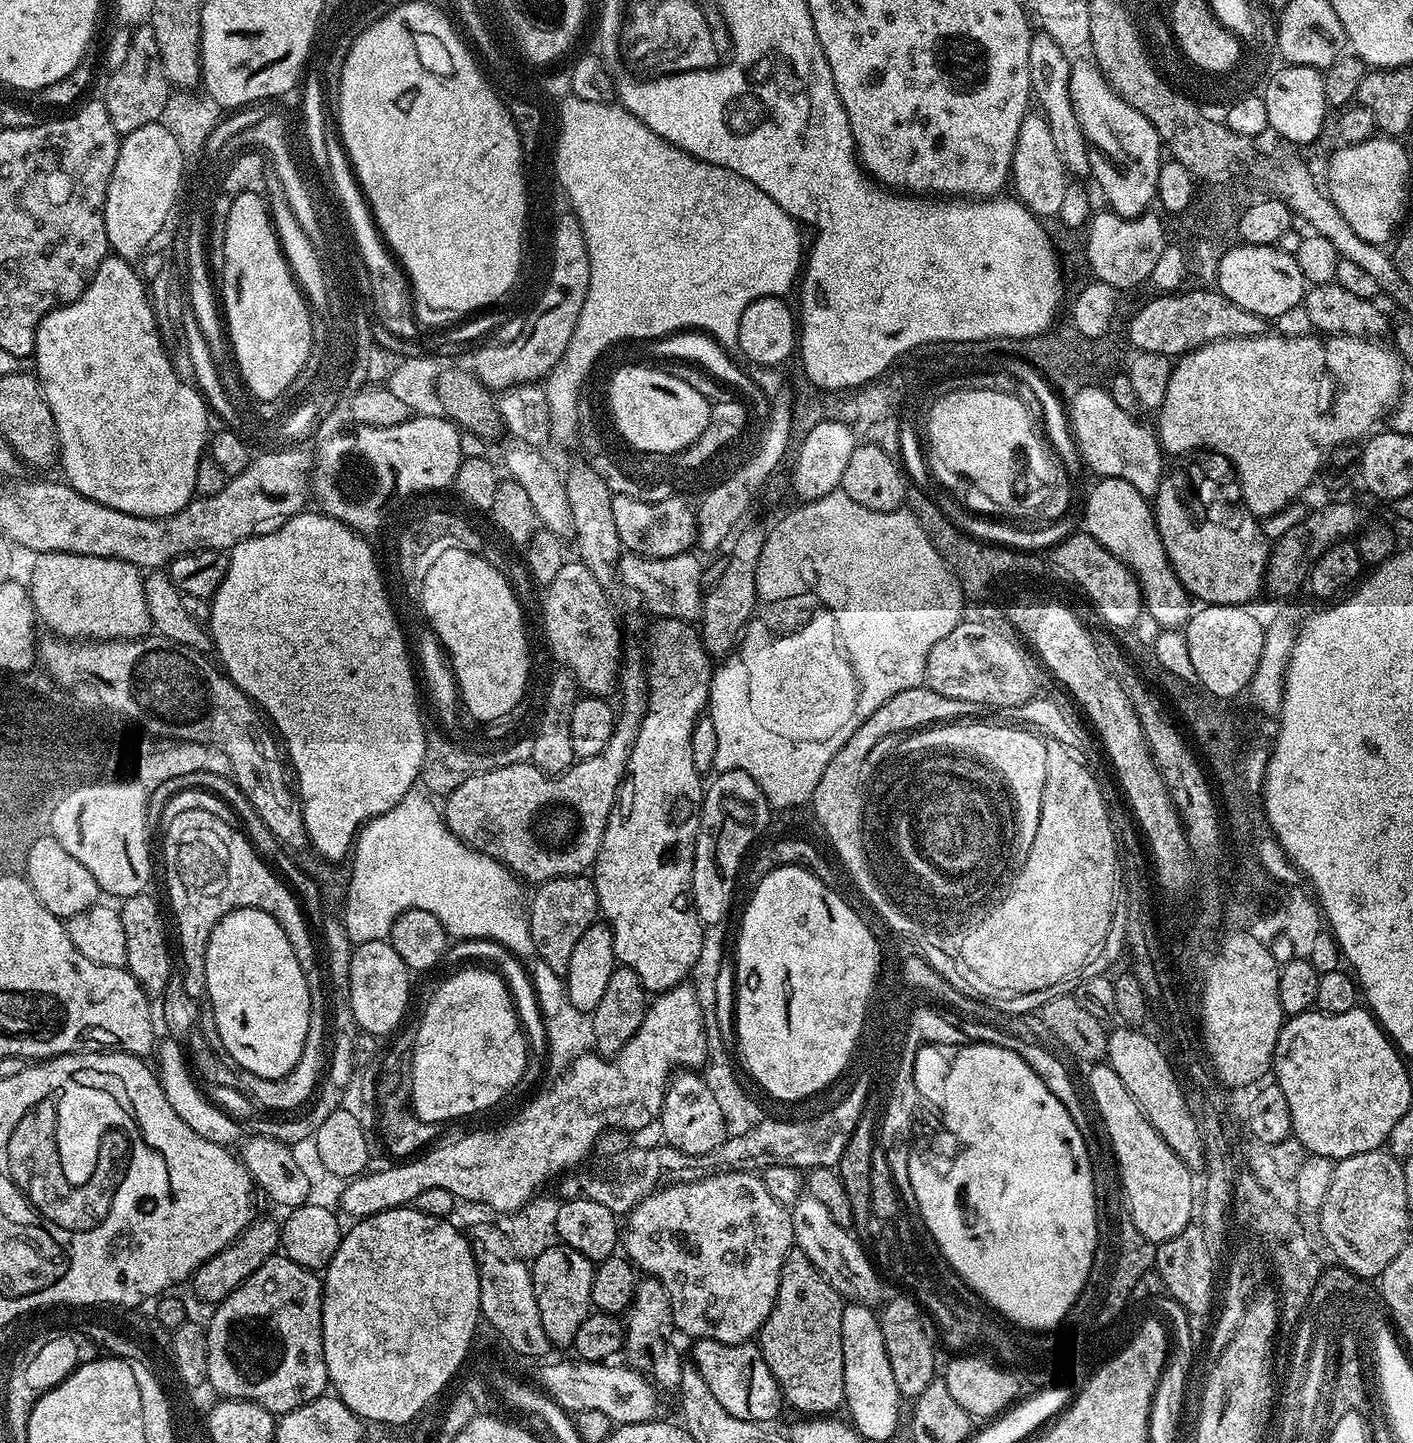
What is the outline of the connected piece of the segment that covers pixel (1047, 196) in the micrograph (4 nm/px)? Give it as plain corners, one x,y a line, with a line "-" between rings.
1043,115
1025,116
1022,126
1018,126
1010,177
1011,187
1016,187
1015,195
1020,203
1037,218
1059,217
1069,183
1070,174
1064,169
1062,158
1058,158
1058,149
1054,146
1054,134
1050,134
1050,126
1044,121

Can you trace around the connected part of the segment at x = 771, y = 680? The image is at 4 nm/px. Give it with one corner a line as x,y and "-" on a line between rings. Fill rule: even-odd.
837,490
825,497
812,500
808,503
801,503
801,508
796,508
793,512
788,512
773,528
767,529
768,537
765,544
768,546
768,598
760,600
758,607
752,614
752,619
748,622
748,627
744,629
738,640
738,647
734,654
729,655
723,661
724,664
715,669
712,674
712,689
708,695
708,708
711,709
711,718
714,728
717,730
718,748
715,763
715,771
722,773
726,771
745,771
761,788
763,794
768,799
773,809
778,808
796,808
799,804
807,805
812,799
814,790
818,786
818,782
822,778
822,774
826,771
826,766
830,766
830,758
834,758
834,754
838,754
838,750
842,750
842,746
846,746
848,739
853,736
867,721
882,707
886,702
890,702
890,698
894,698
894,694
902,694
902,690
910,690
911,688
919,688
925,683
924,675
926,674
926,662
930,650
934,650
934,646
938,646
938,642
942,642
942,638
946,638
946,634
950,634
950,630
954,630
954,626
958,626
962,622
965,615
964,604
966,605
966,597
961,589
960,583
956,581
952,571
948,569
948,563
938,554
938,550
930,542
930,538
926,534
926,530
920,525
919,518
916,513
907,507
901,506
894,512
879,512
878,510
866,510
866,506
858,506
858,502
854,502
854,498
850,498
843,490

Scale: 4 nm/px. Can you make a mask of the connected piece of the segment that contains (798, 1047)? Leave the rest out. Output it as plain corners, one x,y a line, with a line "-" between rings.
786,865
776,868
765,877
755,881
756,893
740,920
740,937
736,940
735,965
735,1029
738,1041
738,1051
744,1055
744,1064
748,1072
768,1091
767,1095
773,1100
804,1100
844,1076
842,1065
852,1046
852,1036
856,1036
856,1024
860,1024
860,1008
864,1008
865,996
872,981
872,973
880,972
882,948
874,948
868,932
861,927
860,922
848,908
841,904
831,892
817,884
812,872
804,867

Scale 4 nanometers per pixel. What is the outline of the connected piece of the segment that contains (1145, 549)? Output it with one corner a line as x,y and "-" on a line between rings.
1100,478
1095,482
1097,484
1084,504
1083,527
1089,536
1093,536
1131,570
1140,583
1143,607
1158,618
1161,629
1183,629
1190,615
1190,597
1168,561
1162,538
1156,529
1153,505
1125,480

